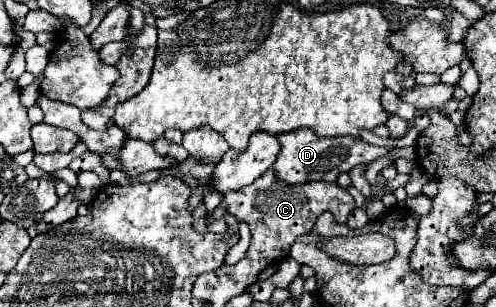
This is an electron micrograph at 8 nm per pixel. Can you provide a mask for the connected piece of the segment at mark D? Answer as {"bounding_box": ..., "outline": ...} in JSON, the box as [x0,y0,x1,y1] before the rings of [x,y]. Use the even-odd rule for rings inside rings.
{"bounding_box":[273,129,415,185],"outline":[[[297,129],[297,131],[289,131],[279,135],[279,143],[281,143],[281,153],[277,157],[277,161],[273,163],[277,177],[283,179],[283,183],[287,185],[301,185],[307,181],[335,181],[339,177],[339,173],[349,171],[351,167],[359,165],[359,163],[371,163],[377,157],[385,155],[385,157],[393,157],[395,159],[407,159],[407,161],[415,161],[415,147],[377,147],[377,145],[369,145],[365,141],[361,141],[359,137],[319,137],[315,135],[311,129]]]}

